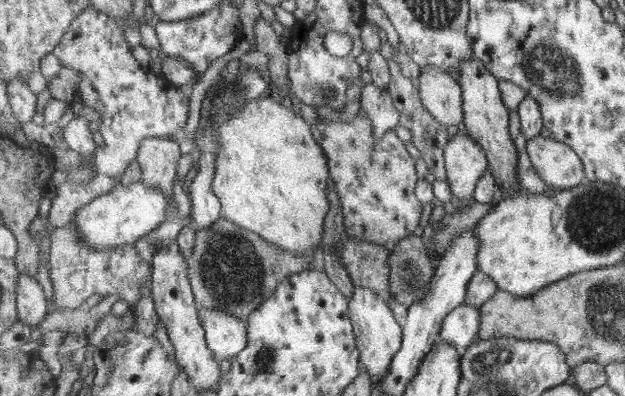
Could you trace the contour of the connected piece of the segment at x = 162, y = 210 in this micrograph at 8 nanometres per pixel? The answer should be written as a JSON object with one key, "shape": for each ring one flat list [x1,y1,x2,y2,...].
{"shape":[[139,180,129,186,117,185,109,193,95,198,77,211,75,219,81,236,91,246,91,250,113,249,125,244,134,244,144,235,158,230,170,219,171,201,159,186,151,186]]}

